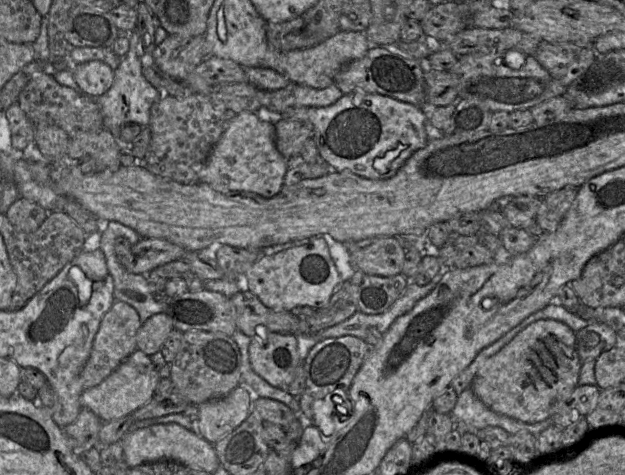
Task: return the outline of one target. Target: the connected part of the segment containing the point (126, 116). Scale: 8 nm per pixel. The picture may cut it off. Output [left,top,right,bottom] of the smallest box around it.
[94,31,160,151]

